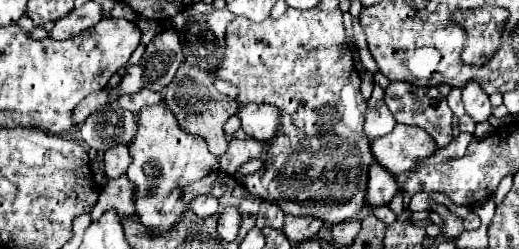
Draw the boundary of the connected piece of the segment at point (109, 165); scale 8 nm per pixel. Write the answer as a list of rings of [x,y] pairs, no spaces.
[[[116,144],[114,148],[104,152],[104,164],[106,164],[106,176],[116,178],[122,176],[130,164],[128,156],[128,146],[126,144]]]

